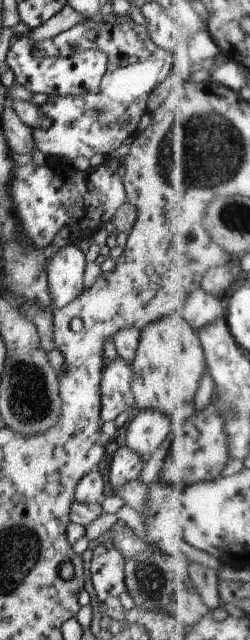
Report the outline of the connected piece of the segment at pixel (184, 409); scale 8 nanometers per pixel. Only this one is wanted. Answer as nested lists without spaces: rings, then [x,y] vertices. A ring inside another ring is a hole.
[[[170,314],[142,328],[131,369],[132,392],[140,409],[158,410],[182,420],[206,397],[209,366],[205,345],[184,315]]]

